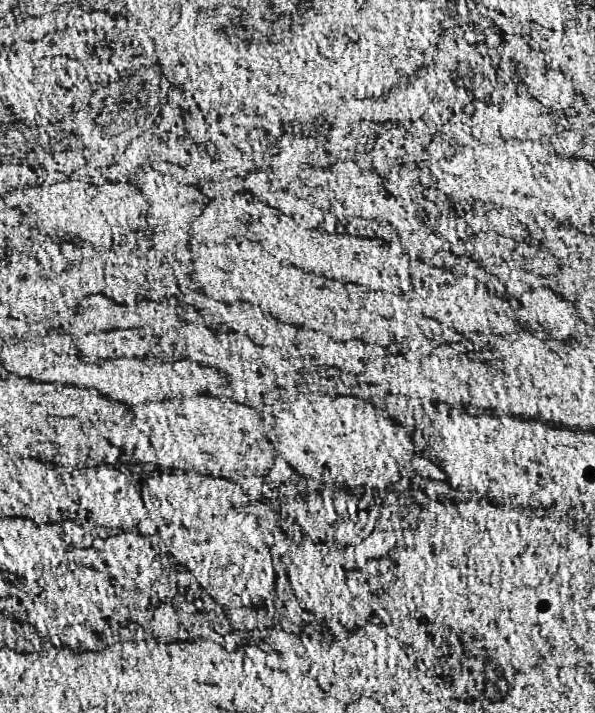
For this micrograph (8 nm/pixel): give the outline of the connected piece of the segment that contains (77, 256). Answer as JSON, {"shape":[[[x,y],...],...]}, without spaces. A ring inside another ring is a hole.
{"shape":[[[61,242],[59,244],[59,250],[61,250],[61,256],[65,260],[73,260],[73,262],[79,262],[81,260],[81,250],[73,242]]]}

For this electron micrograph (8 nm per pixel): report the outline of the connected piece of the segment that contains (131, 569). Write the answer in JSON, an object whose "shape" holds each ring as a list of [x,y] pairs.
{"shape":[[[121,532],[111,536],[105,544],[107,550],[103,556],[115,588],[143,590],[161,578],[163,568],[159,564],[159,554],[145,538]]]}

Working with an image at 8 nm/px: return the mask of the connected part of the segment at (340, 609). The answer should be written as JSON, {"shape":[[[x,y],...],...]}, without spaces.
{"shape":[[[303,544],[289,560],[289,580],[297,594],[297,604],[315,612],[319,618],[341,622],[347,630],[361,630],[375,618],[373,610],[373,588],[367,584],[365,576],[359,570],[345,568],[337,554],[333,554],[325,544]]]}

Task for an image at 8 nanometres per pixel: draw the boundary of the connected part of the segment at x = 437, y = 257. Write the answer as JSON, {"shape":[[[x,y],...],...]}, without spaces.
{"shape":[[[437,250],[437,254],[433,254],[433,258],[429,258],[429,264],[433,266],[457,266],[459,258],[455,254],[451,254],[449,250]]]}

